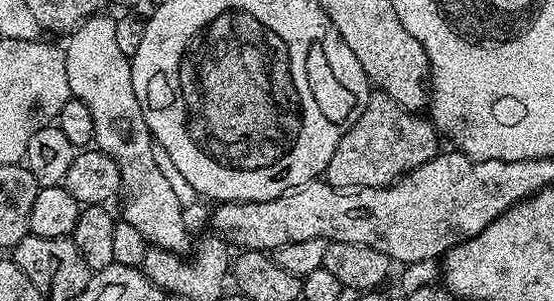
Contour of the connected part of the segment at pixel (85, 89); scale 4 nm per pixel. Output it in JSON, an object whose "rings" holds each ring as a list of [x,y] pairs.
{"rings":[[[104,17],[87,18],[67,35],[68,46],[66,45],[64,50],[64,59],[66,60],[66,80],[70,80],[70,92],[72,97],[82,100],[82,104],[90,108],[90,116],[94,116],[95,149],[101,150],[103,154],[109,154],[114,164],[118,164],[120,173],[119,217],[126,224],[138,228],[138,232],[142,232],[144,239],[152,246],[160,246],[163,250],[174,251],[175,254],[184,254],[188,246],[188,226],[184,223],[186,209],[178,202],[173,185],[162,176],[161,169],[154,160],[152,151],[154,139],[142,116],[142,104],[138,104],[138,96],[134,96],[132,63],[128,56],[122,54],[117,45],[116,18]]]}

